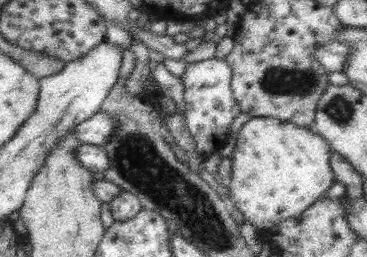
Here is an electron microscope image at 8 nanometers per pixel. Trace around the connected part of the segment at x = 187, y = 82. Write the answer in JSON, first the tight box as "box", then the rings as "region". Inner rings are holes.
{"box":[180,57,240,156],"region":[[[216,57],[192,62],[180,76],[185,104],[185,122],[190,137],[194,140],[196,152],[208,156],[220,150],[227,142],[232,120],[240,114],[240,107],[230,90],[230,66]]]}

